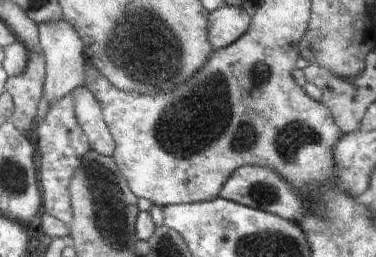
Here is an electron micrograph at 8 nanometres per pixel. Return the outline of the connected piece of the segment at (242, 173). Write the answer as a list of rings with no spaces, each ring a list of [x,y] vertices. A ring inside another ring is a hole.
[[[245,165],[239,167],[230,179],[223,184],[221,196],[228,201],[233,201],[248,207],[263,210],[271,214],[283,217],[285,220],[295,221],[305,216],[305,203],[299,196],[299,192],[283,178],[279,176],[273,168],[263,168],[262,166]]]

